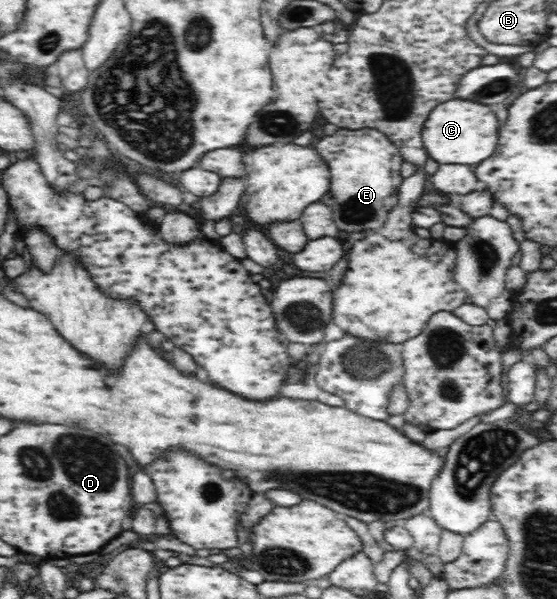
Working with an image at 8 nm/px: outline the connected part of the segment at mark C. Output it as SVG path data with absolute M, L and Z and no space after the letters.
M459 97L442 102L427 117L422 133L424 149L437 162L477 166L495 154L499 141L499 120L491 106Z

